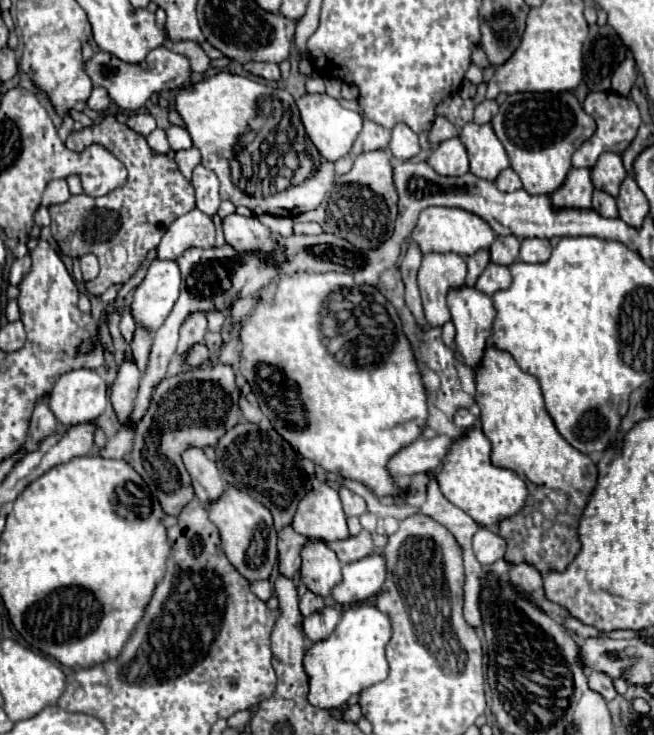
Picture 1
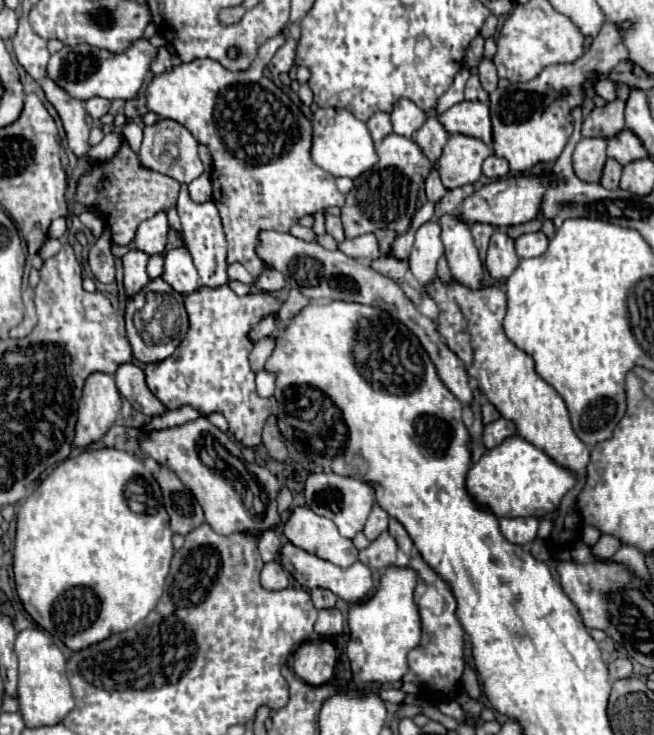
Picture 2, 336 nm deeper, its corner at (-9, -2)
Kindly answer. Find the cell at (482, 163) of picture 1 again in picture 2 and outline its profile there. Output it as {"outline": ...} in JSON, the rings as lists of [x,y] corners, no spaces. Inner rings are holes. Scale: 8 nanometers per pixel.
{"outline":[[[460,102],[442,114],[442,124],[450,134],[464,134],[492,144],[490,110],[482,102]]]}

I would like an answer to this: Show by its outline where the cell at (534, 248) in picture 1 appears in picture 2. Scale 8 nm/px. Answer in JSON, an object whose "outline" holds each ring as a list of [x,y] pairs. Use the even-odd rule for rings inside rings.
{"outline":[[[534,232],[534,234],[522,234],[516,240],[516,254],[520,258],[534,258],[542,256],[548,250],[548,238],[544,232]]]}

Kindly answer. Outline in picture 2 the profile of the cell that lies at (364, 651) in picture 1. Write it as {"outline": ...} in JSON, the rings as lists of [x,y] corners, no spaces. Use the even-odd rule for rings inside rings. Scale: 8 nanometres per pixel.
{"outline":[[[386,568],[376,594],[360,604],[354,604],[348,614],[350,640],[348,640],[348,660],[352,668],[352,678],[356,684],[392,684],[398,682],[406,670],[406,654],[418,646],[420,640],[420,616],[414,604],[416,572],[412,568]]]}

